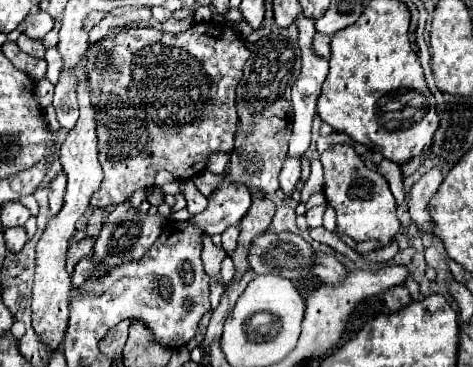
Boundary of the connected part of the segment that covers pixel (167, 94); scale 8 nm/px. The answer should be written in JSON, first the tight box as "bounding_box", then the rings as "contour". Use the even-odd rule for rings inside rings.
{"bounding_box":[87,22,249,208],"contour":[[[199,22],[193,24],[187,32],[181,34],[169,34],[163,30],[155,30],[155,28],[125,28],[115,36],[105,36],[101,42],[89,46],[87,50],[87,74],[89,74],[89,82],[93,88],[93,104],[97,110],[97,136],[99,136],[99,162],[103,166],[105,178],[101,188],[91,196],[91,206],[93,208],[107,208],[107,206],[115,206],[125,202],[127,198],[131,198],[137,190],[149,188],[155,184],[153,176],[157,170],[169,170],[177,180],[191,180],[197,174],[201,174],[207,168],[209,156],[211,152],[217,150],[231,150],[235,146],[235,134],[237,134],[237,124],[239,124],[239,116],[235,112],[235,86],[241,80],[243,74],[243,66],[249,58],[249,48],[245,38],[233,30],[233,26],[225,24],[225,22]]]}

